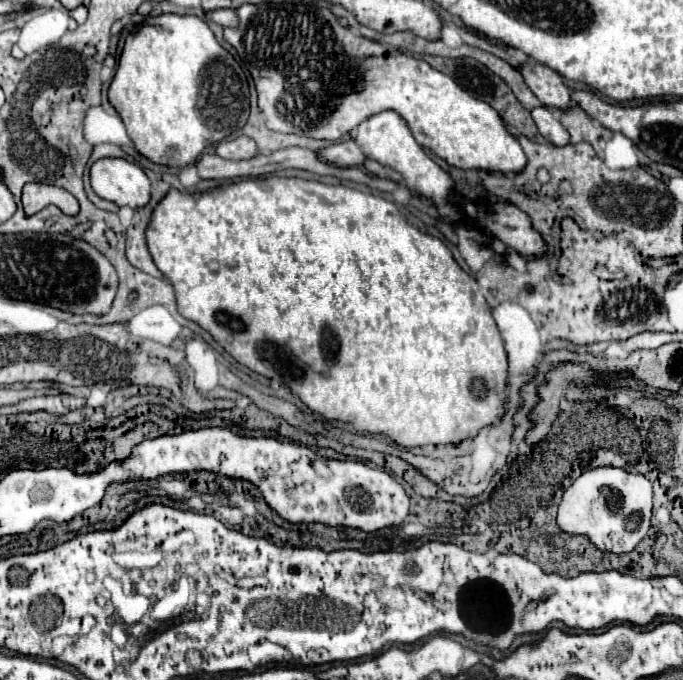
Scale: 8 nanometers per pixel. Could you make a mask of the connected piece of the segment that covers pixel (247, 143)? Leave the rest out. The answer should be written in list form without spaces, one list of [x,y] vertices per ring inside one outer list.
[[[240,136],[236,140],[224,140],[216,146],[216,154],[228,160],[248,160],[256,156],[256,152],[258,152],[256,142],[248,136]]]

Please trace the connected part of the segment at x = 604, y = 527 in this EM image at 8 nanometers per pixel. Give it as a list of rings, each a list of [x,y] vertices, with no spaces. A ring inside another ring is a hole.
[[[598,466],[594,470],[586,470],[572,486],[564,492],[562,502],[558,506],[558,526],[568,534],[584,534],[596,544],[602,552],[630,552],[636,544],[646,536],[652,518],[652,482],[644,474],[632,474],[614,466]]]

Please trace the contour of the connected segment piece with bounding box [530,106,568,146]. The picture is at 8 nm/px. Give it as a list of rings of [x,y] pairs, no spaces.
[[[538,106],[530,114],[532,114],[532,118],[534,118],[536,126],[538,126],[538,132],[546,140],[550,140],[556,146],[566,146],[568,144],[568,132],[566,132],[566,128],[558,122],[556,114],[552,114],[546,106]]]

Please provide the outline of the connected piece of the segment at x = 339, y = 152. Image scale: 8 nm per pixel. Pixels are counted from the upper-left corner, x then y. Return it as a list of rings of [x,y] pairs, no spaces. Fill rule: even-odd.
[[[344,140],[344,142],[336,142],[324,150],[318,152],[318,156],[324,162],[342,166],[342,168],[350,168],[350,166],[362,166],[366,156],[362,154],[362,150],[356,146],[354,140]]]

